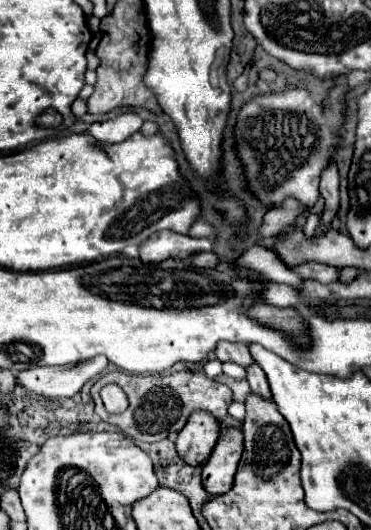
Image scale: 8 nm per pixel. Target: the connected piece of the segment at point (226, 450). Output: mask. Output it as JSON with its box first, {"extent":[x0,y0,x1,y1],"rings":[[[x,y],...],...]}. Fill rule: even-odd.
{"extent":[203,427,243,497],"rings":[[[227,427],[221,431],[217,449],[203,465],[203,487],[209,497],[227,493],[233,487],[237,463],[243,453],[243,431],[239,427]]]}

